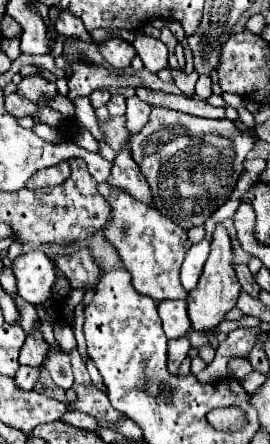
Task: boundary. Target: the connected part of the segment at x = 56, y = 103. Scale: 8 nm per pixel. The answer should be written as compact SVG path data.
M58 94L56 98L52 98L52 100L48 100L48 98L44 98L44 100L40 100L37 106L39 108L43 108L45 106L49 106L57 111L59 111L66 118L73 118L75 116L75 106L74 104L66 97Z

